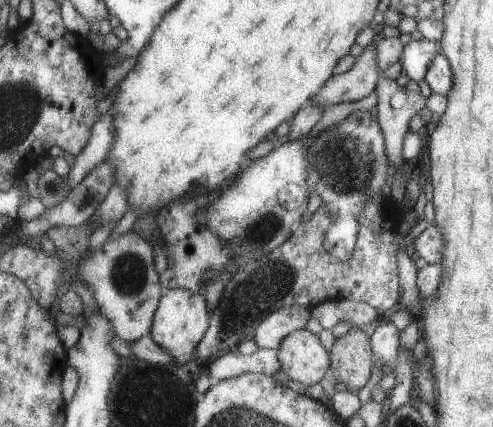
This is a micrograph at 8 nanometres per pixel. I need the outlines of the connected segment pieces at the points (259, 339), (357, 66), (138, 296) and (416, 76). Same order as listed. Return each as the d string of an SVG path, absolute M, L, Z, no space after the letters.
M289 305L271 313L255 333L255 343L261 349L280 350L283 339L299 329L307 329L312 308Z
M376 39L355 58L354 65L348 71L331 76L320 93L311 101L326 106L355 102L369 96L378 87L379 79L383 76L377 62L377 49Z
M129 230L118 240L105 242L101 250L88 252L75 272L93 290L101 312L110 319L120 338L134 343L150 334L164 290L155 268L153 245L141 232Z
M425 38L410 41L404 48L400 64L407 76L418 83L426 78L430 64L441 52L441 42Z

